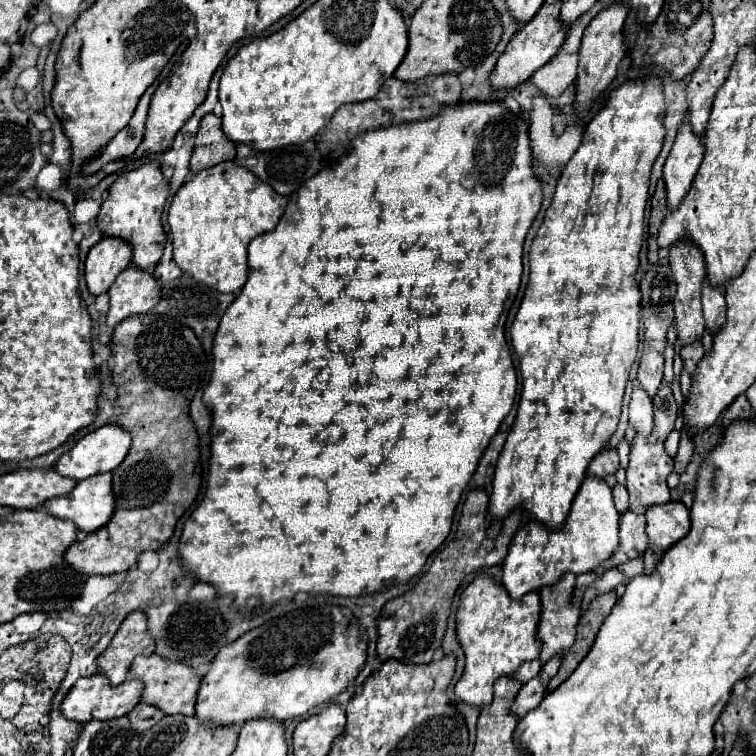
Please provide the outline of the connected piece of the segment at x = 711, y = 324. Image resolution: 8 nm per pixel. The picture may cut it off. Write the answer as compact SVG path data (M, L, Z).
M704 283L702 287L702 313L706 319L706 329L716 335L720 327L726 323L726 301L724 301L724 291L712 291Z

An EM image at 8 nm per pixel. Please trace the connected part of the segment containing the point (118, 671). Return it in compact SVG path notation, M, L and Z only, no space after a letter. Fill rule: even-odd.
M140 611L130 613L122 625L118 627L112 643L106 647L106 651L96 659L98 673L108 677L112 685L118 685L126 681L128 667L136 655L152 655L154 643L148 635L146 627L146 615Z

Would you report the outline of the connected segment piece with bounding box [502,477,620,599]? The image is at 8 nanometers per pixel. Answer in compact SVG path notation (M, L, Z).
M586 477L578 489L564 529L546 529L538 521L524 521L514 535L502 563L502 585L510 599L522 599L530 591L556 585L566 573L588 573L612 557L620 545L620 513L614 507L610 487L602 479Z

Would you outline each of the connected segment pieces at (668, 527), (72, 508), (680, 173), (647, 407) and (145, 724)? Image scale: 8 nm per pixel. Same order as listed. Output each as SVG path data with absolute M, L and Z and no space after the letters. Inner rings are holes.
M676 501L652 505L646 511L648 553L644 553L646 573L654 573L662 555L690 531L690 511Z
M98 473L94 477L78 481L68 495L48 499L42 509L58 519L72 521L84 533L96 531L108 523L114 511L112 475Z
M682 123L674 147L664 163L662 175L666 183L666 213L672 213L680 207L684 195L690 191L694 175L702 163L704 147L702 139L696 139L692 131L688 131L688 123Z
M636 385L632 399L630 399L630 425L638 435L650 435L652 433L652 417L654 417L654 407L648 395L644 393L642 387Z
M138 703L126 717L130 719L130 727L134 731L144 733L144 731L152 729L164 717L164 713L156 707L148 707L146 703Z

